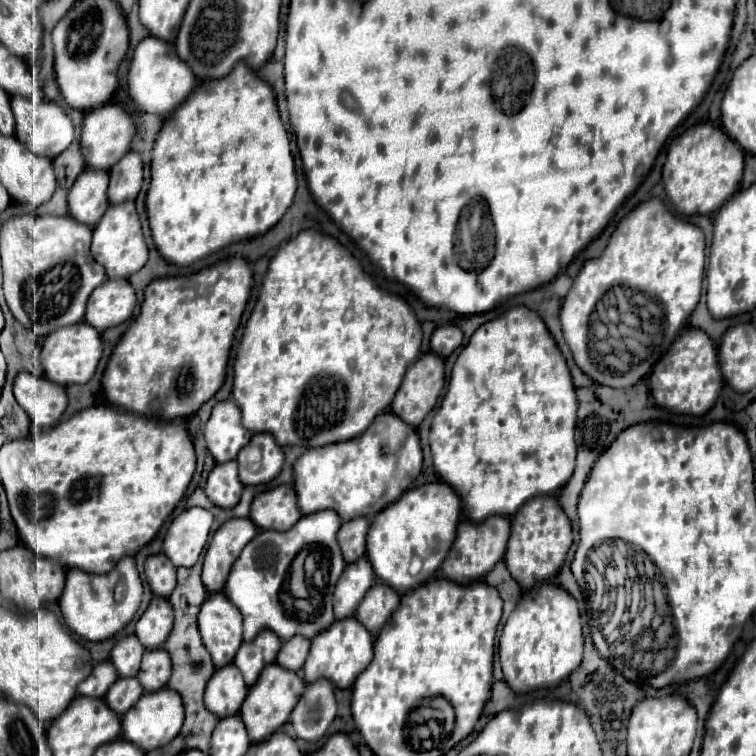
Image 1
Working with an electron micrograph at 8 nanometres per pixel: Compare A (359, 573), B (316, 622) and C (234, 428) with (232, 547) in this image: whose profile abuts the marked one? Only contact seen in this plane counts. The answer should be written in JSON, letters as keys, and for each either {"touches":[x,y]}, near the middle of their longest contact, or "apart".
{"A":"apart","B":{"touches":[237,557]},"C":"apart"}

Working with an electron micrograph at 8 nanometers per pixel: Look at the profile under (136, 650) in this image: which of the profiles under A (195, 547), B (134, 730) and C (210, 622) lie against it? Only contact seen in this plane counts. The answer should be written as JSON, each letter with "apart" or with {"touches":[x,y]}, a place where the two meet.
{"A":"apart","B":"apart","C":"apart"}

